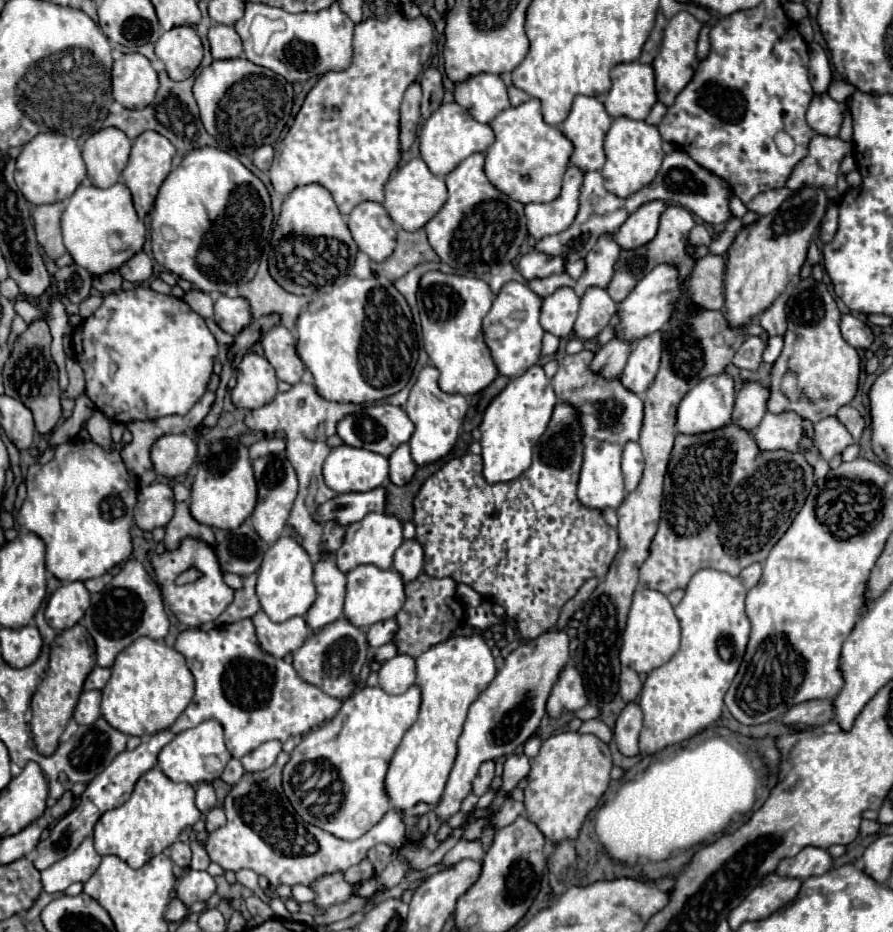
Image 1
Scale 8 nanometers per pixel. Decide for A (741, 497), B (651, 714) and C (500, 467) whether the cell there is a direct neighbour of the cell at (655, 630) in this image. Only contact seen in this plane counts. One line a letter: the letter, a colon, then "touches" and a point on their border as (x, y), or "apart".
A: touches (653, 589)
B: touches (679, 641)
C: apart

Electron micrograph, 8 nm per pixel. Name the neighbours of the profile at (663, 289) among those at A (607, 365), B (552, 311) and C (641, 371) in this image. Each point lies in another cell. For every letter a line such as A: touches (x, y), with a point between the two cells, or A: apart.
A: touches (624, 339)
B: apart
C: touches (646, 335)

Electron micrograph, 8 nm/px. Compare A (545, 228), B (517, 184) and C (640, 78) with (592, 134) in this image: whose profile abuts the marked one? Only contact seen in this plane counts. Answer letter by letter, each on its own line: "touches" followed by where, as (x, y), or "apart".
A: touches (578, 167)
B: touches (570, 140)
C: touches (605, 108)

